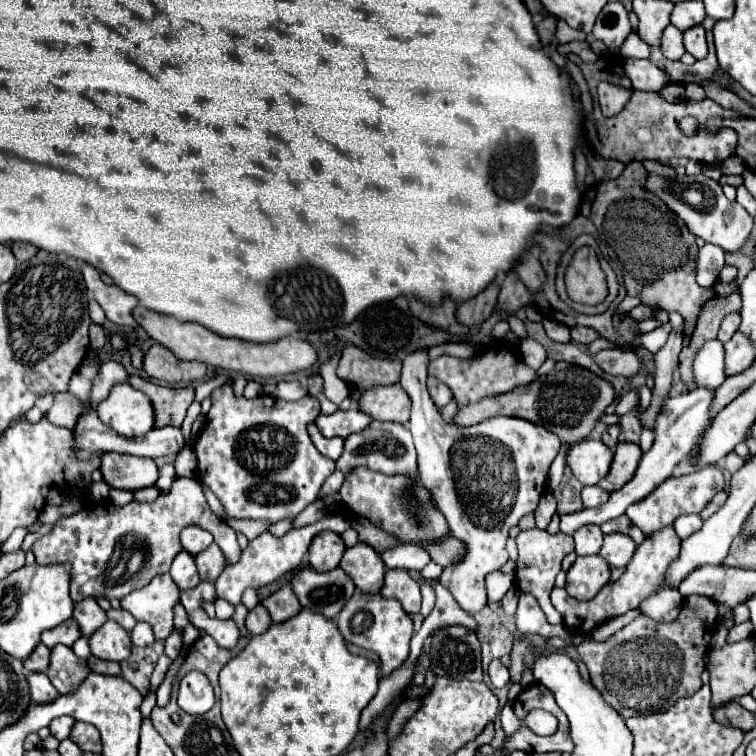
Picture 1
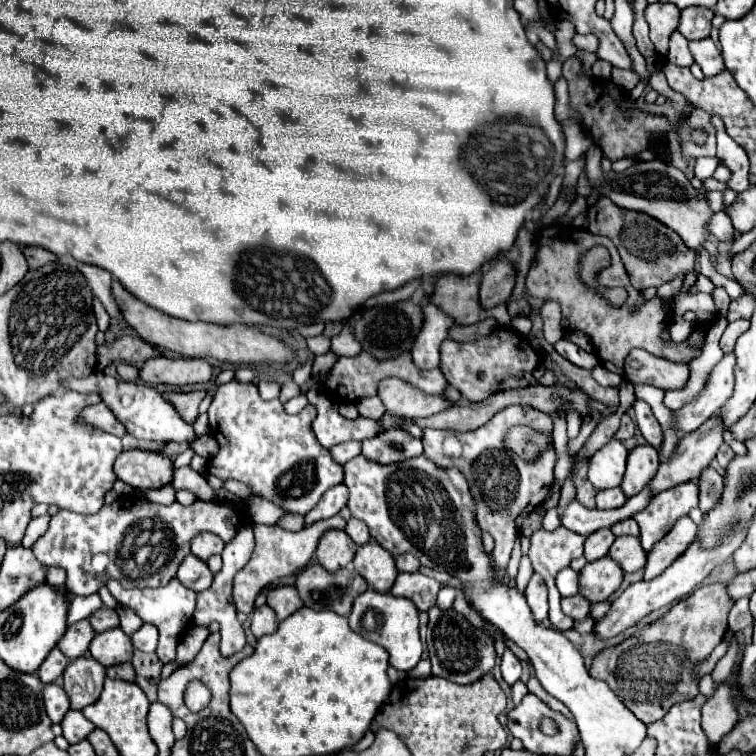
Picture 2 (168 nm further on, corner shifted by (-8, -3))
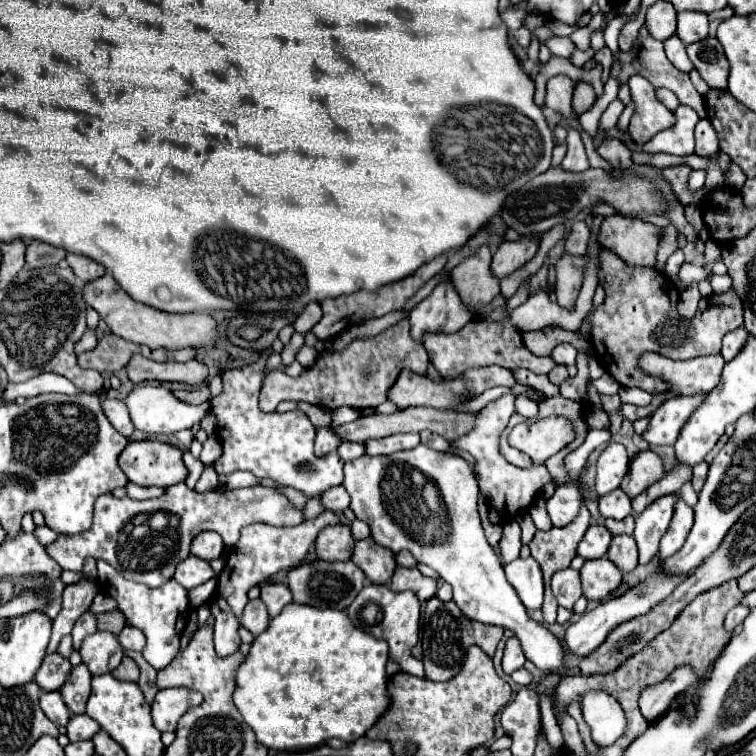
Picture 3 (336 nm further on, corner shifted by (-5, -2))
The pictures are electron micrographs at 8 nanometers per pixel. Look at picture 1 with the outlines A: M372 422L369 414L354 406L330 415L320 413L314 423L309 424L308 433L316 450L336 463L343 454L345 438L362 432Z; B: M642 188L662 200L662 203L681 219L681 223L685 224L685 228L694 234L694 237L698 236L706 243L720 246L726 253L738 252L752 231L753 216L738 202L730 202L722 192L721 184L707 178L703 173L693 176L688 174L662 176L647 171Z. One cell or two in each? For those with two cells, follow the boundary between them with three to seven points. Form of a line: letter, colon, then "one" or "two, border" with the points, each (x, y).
A: two, border (313, 423), (323, 437), (338, 436), (344, 438)
B: one

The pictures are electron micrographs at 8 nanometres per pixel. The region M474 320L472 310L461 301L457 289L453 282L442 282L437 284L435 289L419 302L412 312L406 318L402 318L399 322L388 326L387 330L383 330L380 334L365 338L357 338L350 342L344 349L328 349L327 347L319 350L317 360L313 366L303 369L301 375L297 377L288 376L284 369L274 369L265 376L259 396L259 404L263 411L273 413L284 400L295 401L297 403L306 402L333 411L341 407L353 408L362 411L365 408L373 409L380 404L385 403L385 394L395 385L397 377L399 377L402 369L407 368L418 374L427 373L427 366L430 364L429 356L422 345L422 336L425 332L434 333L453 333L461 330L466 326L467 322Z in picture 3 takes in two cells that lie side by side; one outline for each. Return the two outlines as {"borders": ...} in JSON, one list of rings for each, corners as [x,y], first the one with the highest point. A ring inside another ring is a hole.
{"borders":[[[[442,282],[408,315],[410,334],[422,341],[425,332],[453,333],[474,320],[472,310],[461,301],[453,282]]],[[[408,317],[402,318],[399,322],[388,326],[380,334],[365,338],[357,338],[350,342],[344,349],[319,350],[317,360],[313,366],[303,369],[301,375],[297,377],[288,376],[284,369],[274,369],[265,376],[259,396],[259,404],[263,411],[273,413],[284,400],[295,401],[297,403],[306,402],[333,411],[341,407],[353,408],[362,411],[365,408],[373,409],[385,403],[385,394],[395,385],[402,369],[407,368],[418,374],[427,373],[427,366],[430,364],[429,356],[422,345],[422,341],[414,340],[410,334],[410,323]]]]}

